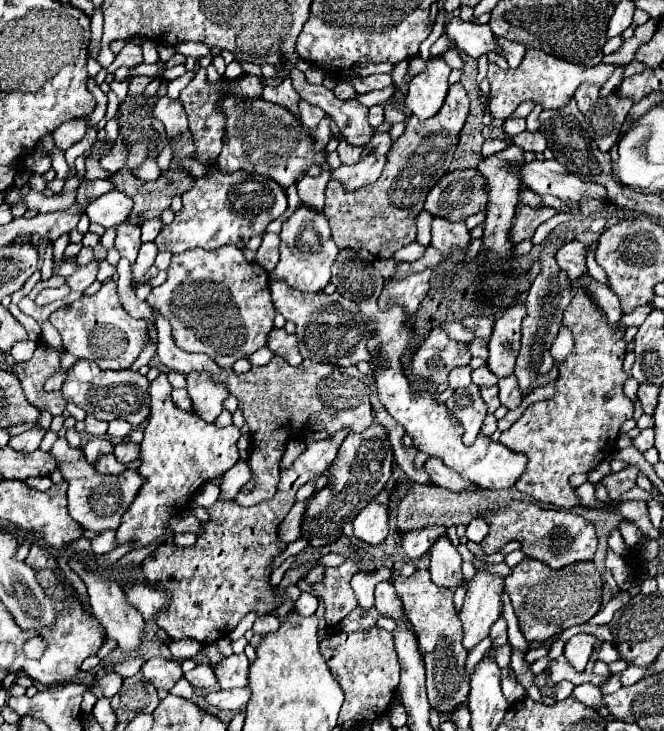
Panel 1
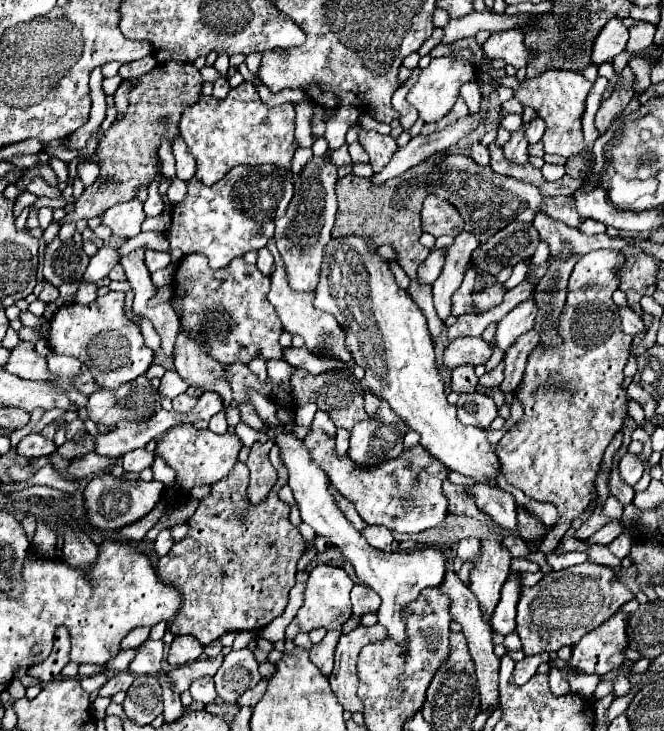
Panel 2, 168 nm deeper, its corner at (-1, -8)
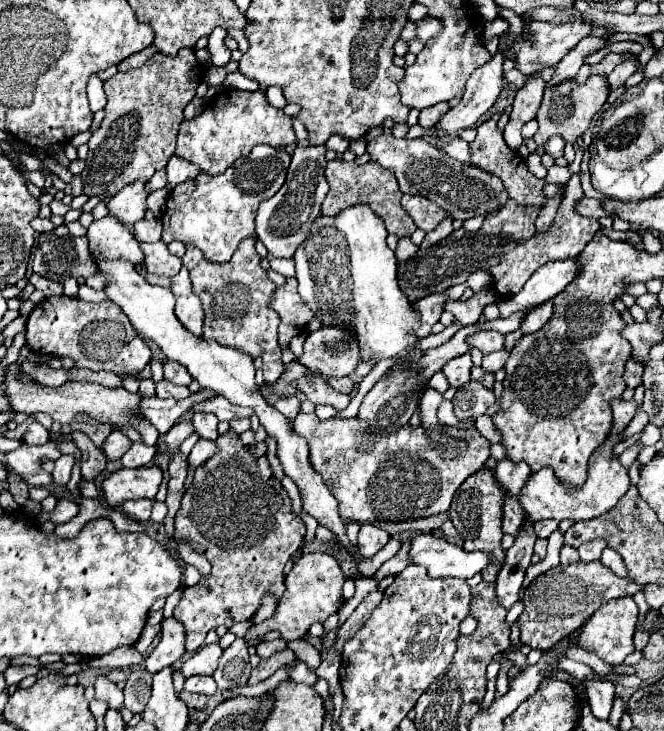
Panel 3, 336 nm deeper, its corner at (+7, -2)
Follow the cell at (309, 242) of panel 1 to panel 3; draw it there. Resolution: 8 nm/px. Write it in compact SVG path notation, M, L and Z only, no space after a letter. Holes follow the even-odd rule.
M298 146L292 154L286 184L280 188L280 192L276 192L270 200L264 200L258 208L256 236L274 258L294 256L296 248L304 242L310 224L320 214L320 206L328 192L328 182L324 176L326 168L324 154L326 146L306 146L306 148Z

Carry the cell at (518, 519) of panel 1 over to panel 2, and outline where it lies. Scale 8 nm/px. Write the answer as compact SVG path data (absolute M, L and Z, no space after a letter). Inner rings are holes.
M468 538L468 540L462 540L458 542L458 556L462 560L472 560L480 550L480 542L474 540L474 538Z

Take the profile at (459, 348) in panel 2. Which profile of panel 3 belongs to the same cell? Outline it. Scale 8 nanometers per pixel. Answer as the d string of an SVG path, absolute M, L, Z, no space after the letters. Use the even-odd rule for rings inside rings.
M482 330L482 332L476 332L472 338L468 338L468 344L472 348L478 348L482 350L484 354L488 352L494 352L494 350L502 350L504 348L504 334L500 332L488 332L488 330Z

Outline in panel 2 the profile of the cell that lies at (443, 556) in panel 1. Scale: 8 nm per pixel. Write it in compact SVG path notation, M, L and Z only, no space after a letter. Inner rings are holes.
M448 570L446 578L442 580L442 584L438 586L442 588L442 592L452 600L450 604L450 616L462 624L462 632L468 640L468 648L470 648L470 656L472 662L476 666L476 678L478 678L478 690L480 690L480 710L494 710L494 704L498 704L498 668L500 668L500 660L494 654L494 644L492 644L492 628L488 622L482 620L482 612L478 608L478 600L476 596L470 592L470 588L456 576L456 572Z

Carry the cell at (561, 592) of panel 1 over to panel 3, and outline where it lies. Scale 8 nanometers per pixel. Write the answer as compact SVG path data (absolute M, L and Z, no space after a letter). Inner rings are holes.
M600 560L550 568L524 590L522 602L526 610L520 616L520 640L530 648L546 652L576 632L604 602L612 598L634 596L640 590L644 590L644 584L636 584L634 580L612 574L612 570L606 568Z

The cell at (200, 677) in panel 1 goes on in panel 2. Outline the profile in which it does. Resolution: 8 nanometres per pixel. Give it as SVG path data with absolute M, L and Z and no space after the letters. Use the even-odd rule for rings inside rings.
M212 676L194 680L192 686L190 686L190 694L192 694L192 698L198 700L198 702L204 702L204 704L212 702L212 700L216 698L216 690L214 690L214 680L212 680Z

